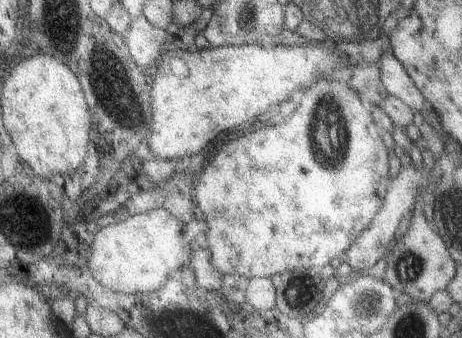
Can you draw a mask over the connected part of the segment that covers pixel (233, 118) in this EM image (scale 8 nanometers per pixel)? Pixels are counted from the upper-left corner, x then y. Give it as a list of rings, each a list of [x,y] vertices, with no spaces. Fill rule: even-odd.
[[[242,44],[239,46],[205,47],[172,50],[162,53],[156,61],[155,76],[149,92],[149,106],[151,106],[151,122],[149,122],[149,136],[145,144],[153,158],[161,160],[177,160],[181,156],[197,154],[203,150],[217,134],[227,132],[235,126],[249,122],[251,118],[265,112],[269,104],[287,100],[291,92],[297,88],[303,90],[317,82],[319,78],[329,78],[342,68],[349,68],[350,63],[343,54],[334,50],[332,44],[321,47]]]

